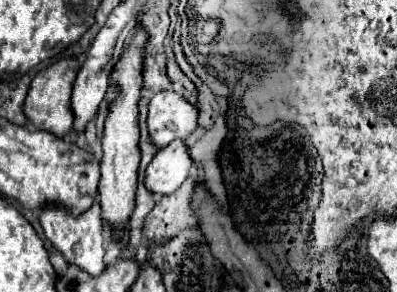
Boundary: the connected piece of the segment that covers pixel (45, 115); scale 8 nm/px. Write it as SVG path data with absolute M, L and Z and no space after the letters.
M66 57L66 59L60 59L52 65L44 67L42 71L38 71L34 75L26 103L24 103L24 113L34 127L50 131L56 137L68 135L72 121L74 121L74 115L70 109L70 97L72 97L72 85L74 85L76 73L78 73L78 59Z

